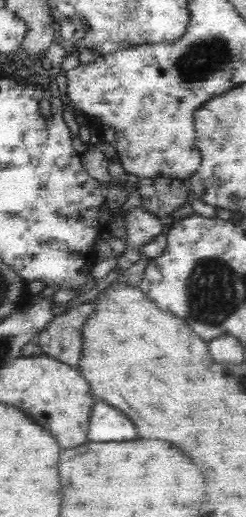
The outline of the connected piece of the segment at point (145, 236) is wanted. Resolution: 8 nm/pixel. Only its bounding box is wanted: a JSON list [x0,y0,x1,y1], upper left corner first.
[125,208,164,249]

